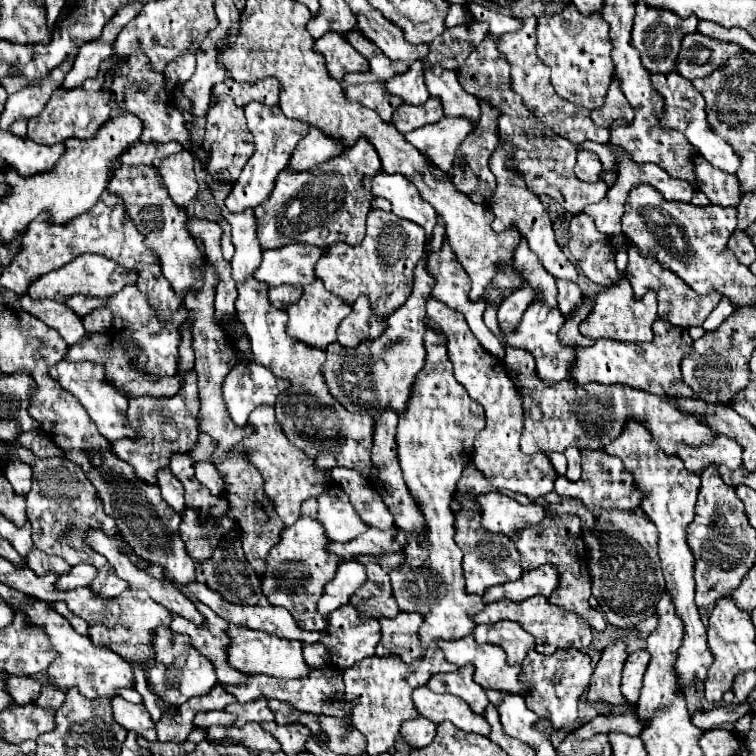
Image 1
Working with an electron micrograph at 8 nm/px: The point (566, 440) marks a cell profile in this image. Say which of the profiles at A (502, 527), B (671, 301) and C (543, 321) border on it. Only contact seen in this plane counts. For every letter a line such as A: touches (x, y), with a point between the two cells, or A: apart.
A: apart
B: apart
C: touches (534, 365)

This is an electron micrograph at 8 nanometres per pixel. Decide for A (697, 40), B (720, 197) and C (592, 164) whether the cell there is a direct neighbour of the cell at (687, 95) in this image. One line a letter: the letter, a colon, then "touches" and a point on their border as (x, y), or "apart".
A: touches (682, 76)
B: touches (713, 165)
C: apart

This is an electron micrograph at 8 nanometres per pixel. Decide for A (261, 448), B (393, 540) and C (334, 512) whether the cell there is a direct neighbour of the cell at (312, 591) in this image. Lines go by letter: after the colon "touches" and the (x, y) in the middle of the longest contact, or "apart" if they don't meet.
A: touches (293, 523)
B: touches (332, 553)
C: touches (319, 523)

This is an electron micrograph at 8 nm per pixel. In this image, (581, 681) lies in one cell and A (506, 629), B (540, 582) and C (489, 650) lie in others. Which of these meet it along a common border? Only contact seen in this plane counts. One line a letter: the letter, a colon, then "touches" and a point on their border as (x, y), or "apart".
A: touches (527, 656)
B: apart
C: touches (519, 677)

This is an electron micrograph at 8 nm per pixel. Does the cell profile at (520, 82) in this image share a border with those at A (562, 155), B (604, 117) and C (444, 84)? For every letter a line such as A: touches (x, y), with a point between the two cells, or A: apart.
A: touches (522, 99)
B: touches (595, 123)
C: apart

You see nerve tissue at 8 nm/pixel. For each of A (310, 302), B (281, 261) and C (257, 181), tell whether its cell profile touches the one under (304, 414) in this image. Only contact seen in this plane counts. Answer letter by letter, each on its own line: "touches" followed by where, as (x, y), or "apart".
A: touches (298, 339)
B: touches (256, 269)
C: touches (228, 209)

